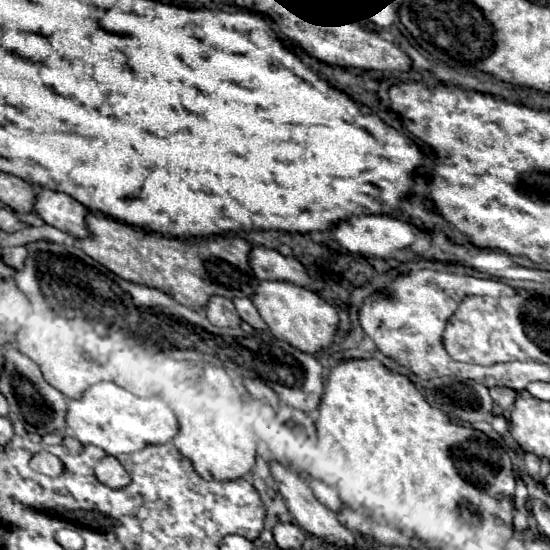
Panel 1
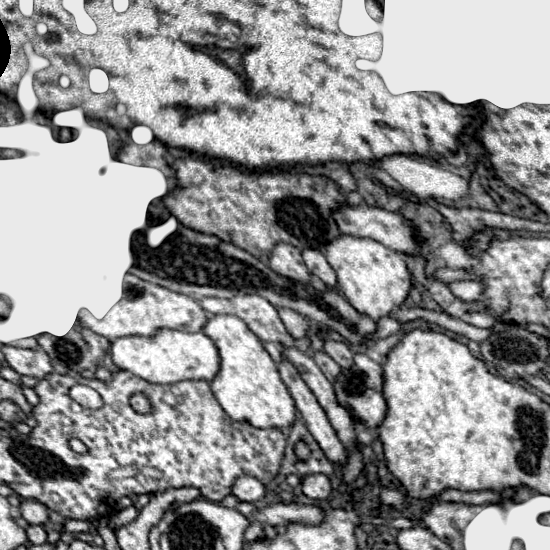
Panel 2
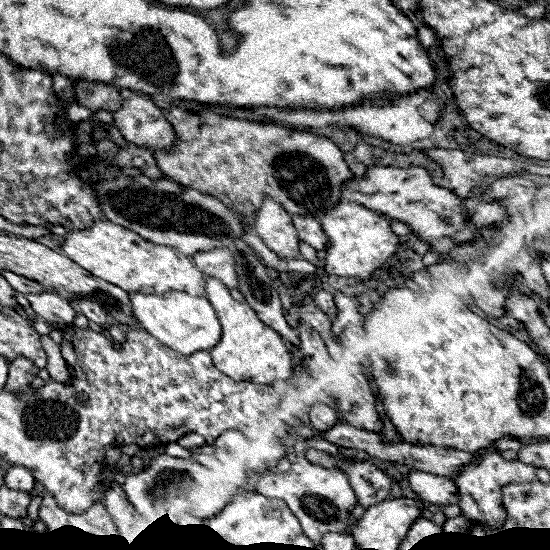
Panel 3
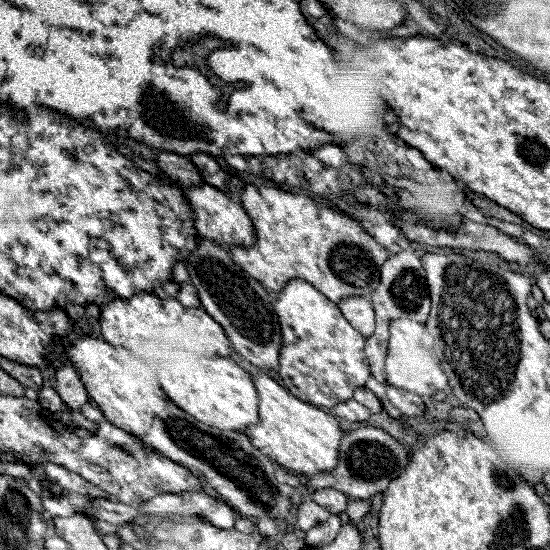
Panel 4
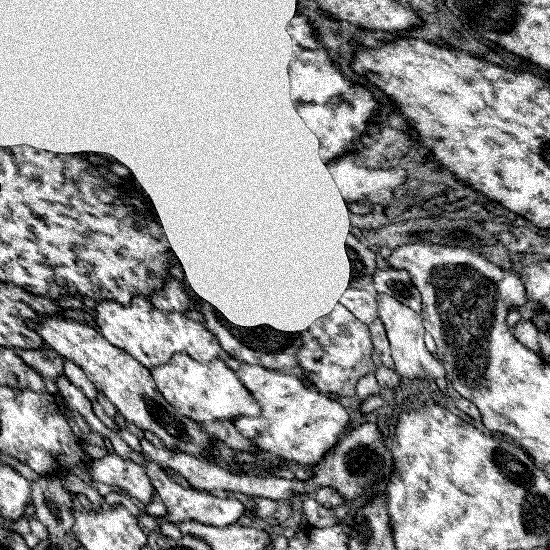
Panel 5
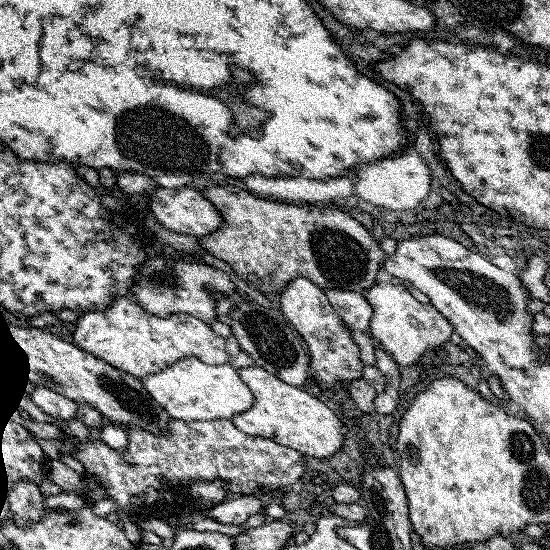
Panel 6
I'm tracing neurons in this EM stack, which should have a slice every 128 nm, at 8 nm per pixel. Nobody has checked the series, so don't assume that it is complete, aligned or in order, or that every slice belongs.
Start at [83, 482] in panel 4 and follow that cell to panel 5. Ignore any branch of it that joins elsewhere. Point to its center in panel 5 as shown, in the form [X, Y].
[158, 509]

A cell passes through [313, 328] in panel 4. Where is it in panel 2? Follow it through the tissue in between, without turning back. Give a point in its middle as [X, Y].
[285, 259]

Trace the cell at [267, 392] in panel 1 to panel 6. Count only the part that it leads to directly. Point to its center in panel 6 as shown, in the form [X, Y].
[375, 379]

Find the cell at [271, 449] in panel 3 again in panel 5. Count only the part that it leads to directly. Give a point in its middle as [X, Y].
[231, 547]

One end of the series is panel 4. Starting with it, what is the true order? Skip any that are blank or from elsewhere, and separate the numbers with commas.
4, 5, 6, 3, 2, 1

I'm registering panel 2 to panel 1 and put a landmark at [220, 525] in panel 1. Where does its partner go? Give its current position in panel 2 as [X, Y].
[244, 463]

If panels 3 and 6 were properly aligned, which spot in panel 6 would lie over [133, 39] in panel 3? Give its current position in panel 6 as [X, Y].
[151, 123]

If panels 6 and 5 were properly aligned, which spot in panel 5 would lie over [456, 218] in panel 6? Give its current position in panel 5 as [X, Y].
[464, 218]

